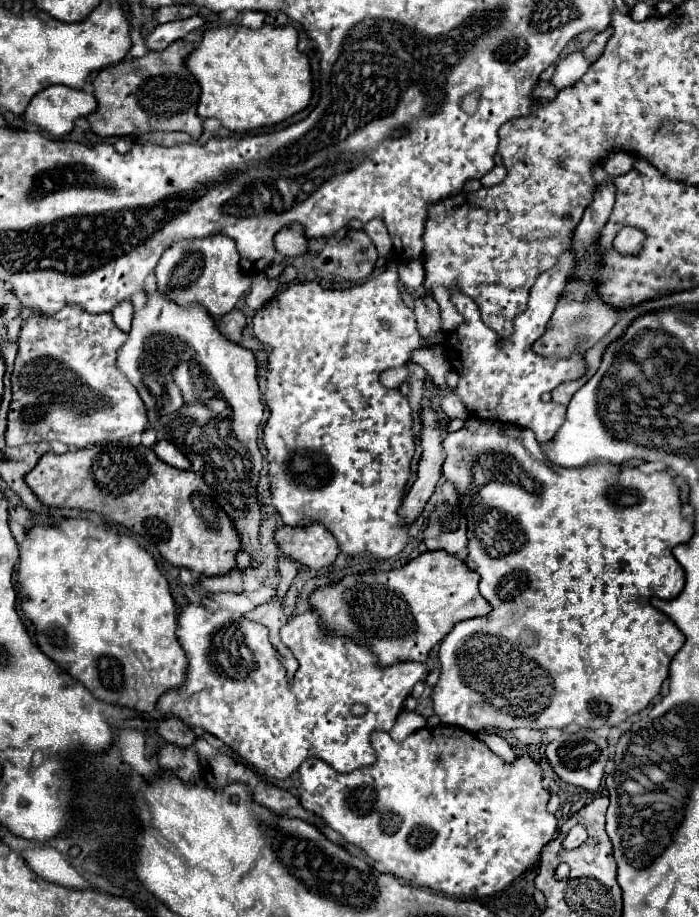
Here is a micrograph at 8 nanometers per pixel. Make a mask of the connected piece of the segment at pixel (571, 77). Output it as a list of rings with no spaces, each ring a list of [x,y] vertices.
[[[573,52],[569,54],[567,58],[559,60],[557,62],[557,68],[555,68],[555,74],[551,76],[551,84],[561,90],[561,88],[567,88],[567,86],[573,86],[589,68],[591,64],[583,58],[581,52]]]

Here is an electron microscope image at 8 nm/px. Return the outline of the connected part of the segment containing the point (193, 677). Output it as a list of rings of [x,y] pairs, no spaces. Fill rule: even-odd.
[[[203,604],[181,606],[177,616],[177,640],[189,662],[187,674],[181,688],[167,690],[159,698],[157,708],[163,714],[177,714],[187,726],[199,726],[205,732],[211,732],[257,770],[273,778],[287,778],[311,756],[325,760],[339,772],[353,772],[373,764],[375,750],[369,744],[369,734],[373,730],[391,730],[405,698],[427,674],[427,664],[395,662],[393,666],[381,668],[371,648],[355,644],[347,636],[325,632],[319,624],[317,612],[305,612],[291,618],[280,629],[280,638],[299,660],[299,670],[293,676],[293,682],[287,682],[285,668],[267,638],[267,628],[253,624],[231,610],[211,610]],[[355,702],[363,702],[369,708],[367,714],[353,716],[351,706]]]

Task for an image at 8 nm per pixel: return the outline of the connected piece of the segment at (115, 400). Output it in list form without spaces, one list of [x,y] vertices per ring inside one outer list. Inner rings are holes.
[[[67,306],[59,314],[33,314],[25,320],[19,334],[19,354],[11,374],[13,402],[5,432],[7,446],[59,440],[69,448],[87,448],[101,442],[115,442],[135,432],[147,430],[147,410],[135,386],[117,370],[117,350],[127,340],[111,314],[87,314],[81,306]]]

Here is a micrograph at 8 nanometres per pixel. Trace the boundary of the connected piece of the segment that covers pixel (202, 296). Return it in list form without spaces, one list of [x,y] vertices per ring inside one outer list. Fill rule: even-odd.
[[[211,234],[199,240],[173,242],[173,246],[163,252],[155,274],[159,290],[163,290],[171,300],[179,302],[181,306],[199,302],[209,310],[215,320],[219,320],[225,312],[233,310],[237,300],[251,288],[251,276],[239,266],[239,252],[235,250],[235,240],[227,238],[225,234]]]

